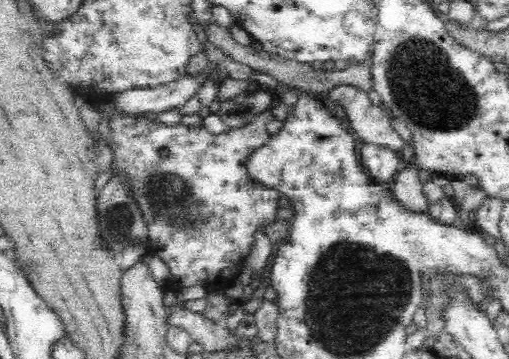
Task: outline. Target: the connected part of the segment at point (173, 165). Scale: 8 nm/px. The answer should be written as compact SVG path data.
M270 110L259 112L247 124L228 128L221 134L211 134L203 125L188 127L176 123L169 126L145 116L115 116L110 119L108 129L111 134L106 138L114 150L112 168L115 174L123 168L129 173L139 208L143 209L143 217L149 223L147 249L167 264L169 280L177 282L176 286L199 284L205 289L222 291L242 269L258 227L264 228L274 222L279 209L276 205L278 193L250 178L247 171L248 156L269 136L265 125L271 117Z

